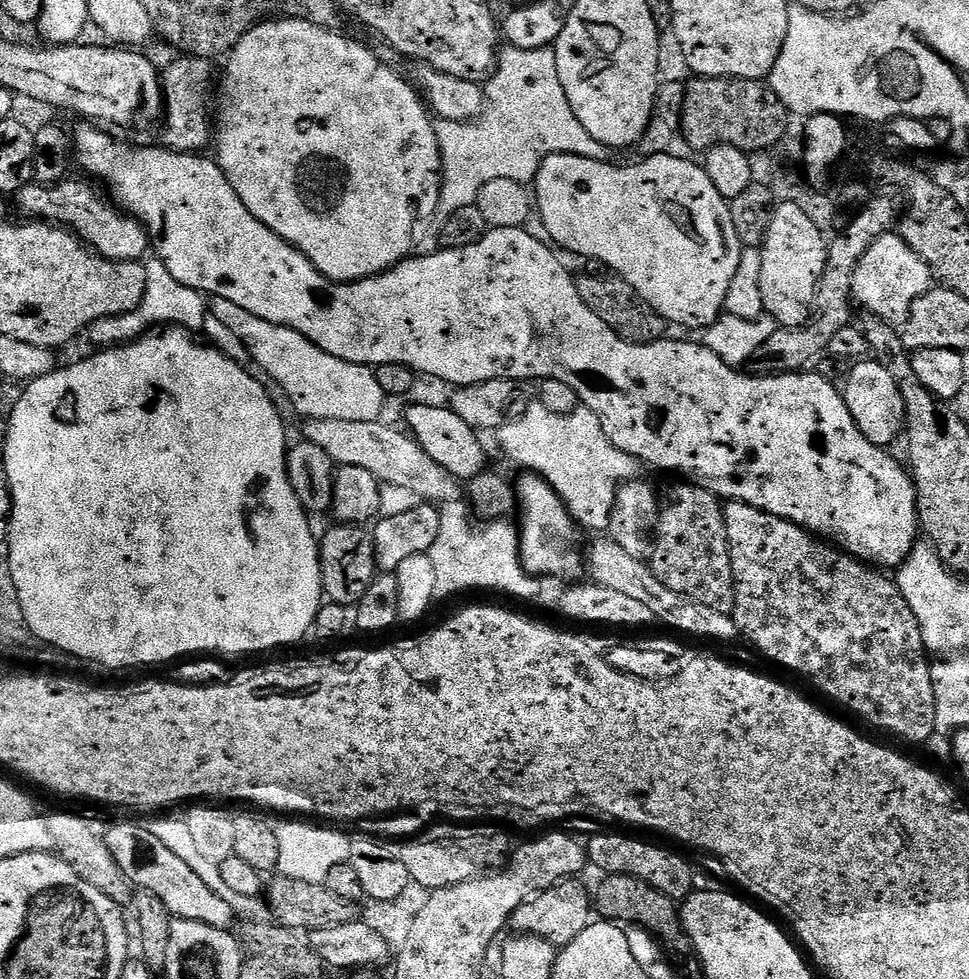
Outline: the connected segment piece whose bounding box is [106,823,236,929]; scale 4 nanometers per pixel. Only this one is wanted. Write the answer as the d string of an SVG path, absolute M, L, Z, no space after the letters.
M143 823L116 824L106 832L106 839L114 862L122 866L122 874L126 874L126 878L132 881L137 889L152 891L157 895L173 918L202 921L215 928L233 927L236 917L230 904L208 888L193 868L174 854L161 839L150 834L150 830Z

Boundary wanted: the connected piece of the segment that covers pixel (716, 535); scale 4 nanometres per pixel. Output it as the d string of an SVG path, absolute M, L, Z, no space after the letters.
M676 482L668 492L668 501L663 501L658 521L658 531L654 536L654 547L650 555L652 573L670 586L678 594L691 600L702 602L702 606L711 606L719 612L731 612L736 608L736 583L732 577L732 555L728 541L728 526L724 521L724 504L720 497L710 490L691 482Z

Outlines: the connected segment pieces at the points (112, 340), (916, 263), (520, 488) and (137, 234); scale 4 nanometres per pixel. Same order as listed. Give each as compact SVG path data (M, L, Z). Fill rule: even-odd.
M151 257L145 261L146 292L139 307L128 311L124 315L107 316L96 319L82 333L83 340L92 344L94 348L105 348L129 343L145 335L150 329L161 326L182 327L189 332L201 331L205 316L208 313L208 304L203 293L195 291L192 287L184 286L169 272L169 268L159 260Z
M898 234L878 238L858 262L854 270L852 299L865 312L873 312L893 326L902 326L908 320L912 304L933 287L932 271L922 262ZM861 304L861 305L860 305Z
M524 474L520 481L515 481L514 487L520 516L520 563L531 577L557 576L560 580L568 580L564 582L579 581L583 577L580 575L586 572L586 556L582 548L580 552L581 533L563 498L535 474Z
M65 178L56 184L39 184L29 182L14 192L16 204L20 207L19 215L33 220L43 220L53 224L61 225L69 229L79 240L83 240L90 248L94 248L96 253L107 260L117 260L118 262L143 261L150 252L150 241L148 233L144 231L144 225L127 212L121 210L111 199L106 198L105 193L95 188L97 185L91 179L72 180Z

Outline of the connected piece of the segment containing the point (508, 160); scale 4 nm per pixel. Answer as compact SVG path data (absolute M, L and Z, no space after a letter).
M505 47L499 53L498 63L485 85L484 111L475 120L442 120L437 119L434 127L436 141L440 147L440 197L434 201L436 213L432 216L432 228L417 227L412 233L412 252L417 256L427 256L438 248L438 233L454 214L463 208L473 207L481 199L480 191L484 188L484 180L492 184L495 180L504 180L508 184L531 185L536 178L536 170L548 156L554 154L570 154L582 158L594 158L598 162L609 162L610 150L605 144L599 144L590 134L586 134L586 126L574 118L574 110L570 110L570 102L566 102L566 90L562 90L562 82L558 82L558 62L556 53L551 47L538 50L522 50Z

